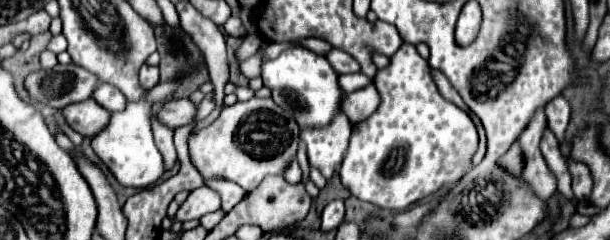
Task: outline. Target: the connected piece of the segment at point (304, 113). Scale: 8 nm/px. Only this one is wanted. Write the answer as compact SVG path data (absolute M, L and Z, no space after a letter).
M289 47L279 57L267 59L261 65L261 77L265 87L271 89L273 101L287 109L301 127L327 125L339 111L343 91L337 85L337 73L323 55L317 55L305 47Z

